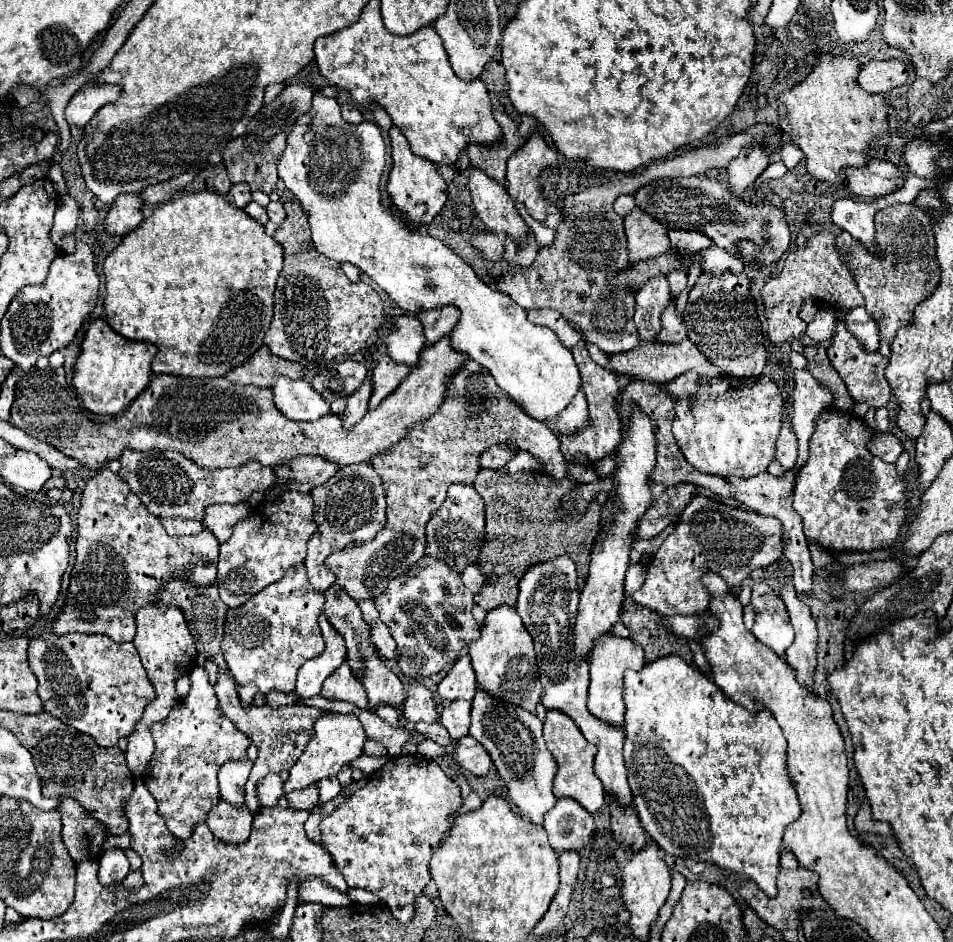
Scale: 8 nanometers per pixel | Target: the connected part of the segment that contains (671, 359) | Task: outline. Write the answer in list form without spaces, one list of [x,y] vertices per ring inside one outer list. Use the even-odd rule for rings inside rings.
[[[684,340],[680,344],[658,344],[658,342],[648,342],[648,344],[640,344],[630,352],[624,354],[608,354],[610,358],[610,370],[616,372],[616,376],[632,376],[634,380],[652,380],[658,384],[664,384],[668,380],[674,380],[676,376],[694,370],[700,378],[724,378],[724,372],[720,372],[720,368],[716,368],[712,362],[708,362],[708,358],[690,342]]]

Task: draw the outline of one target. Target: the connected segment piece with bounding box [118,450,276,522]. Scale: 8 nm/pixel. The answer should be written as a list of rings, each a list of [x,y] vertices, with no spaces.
[[[124,450],[120,456],[120,478],[144,502],[144,506],[158,518],[180,516],[188,520],[202,520],[204,508],[210,504],[238,504],[254,490],[270,488],[276,478],[274,470],[260,462],[248,462],[238,468],[210,470],[200,468],[194,460],[184,458],[180,452],[136,452]]]

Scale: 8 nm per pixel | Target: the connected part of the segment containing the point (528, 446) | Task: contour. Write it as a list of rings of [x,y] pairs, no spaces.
[[[468,360],[452,380],[448,380],[444,392],[446,400],[438,412],[414,424],[396,446],[372,458],[372,466],[386,488],[388,522],[372,542],[332,552],[324,562],[326,568],[336,574],[336,584],[354,600],[378,596],[392,578],[412,568],[412,564],[424,556],[424,528],[444,502],[448,486],[454,482],[472,484],[480,472],[478,456],[490,446],[514,440],[522,450],[542,458],[554,480],[564,478],[566,460],[560,454],[556,434],[544,422],[526,416],[508,396],[504,396],[496,382],[484,382],[484,378],[490,378],[488,370]]]

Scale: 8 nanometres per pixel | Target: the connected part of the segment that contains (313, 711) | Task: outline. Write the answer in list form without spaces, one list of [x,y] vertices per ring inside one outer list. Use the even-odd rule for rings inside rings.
[[[220,672],[218,684],[216,688],[216,696],[220,700],[220,708],[224,710],[224,714],[236,724],[236,728],[240,728],[240,732],[244,732],[248,736],[248,740],[258,748],[258,758],[254,762],[252,774],[246,782],[246,804],[252,812],[258,812],[258,798],[256,798],[256,782],[260,778],[264,778],[270,772],[282,772],[282,770],[290,770],[296,760],[302,756],[304,746],[308,742],[308,738],[312,736],[312,722],[322,714],[320,708],[312,708],[312,706],[280,706],[280,708],[268,708],[268,706],[254,706],[254,712],[248,712],[240,706],[240,698],[236,692],[236,684],[232,680],[232,676],[228,672]]]

